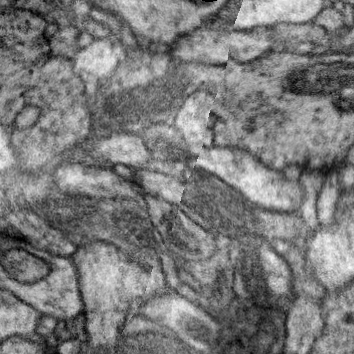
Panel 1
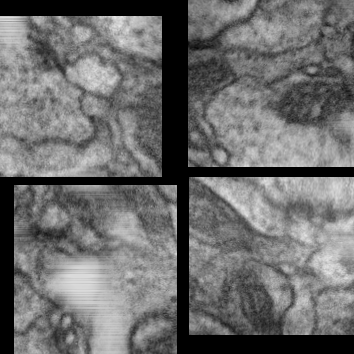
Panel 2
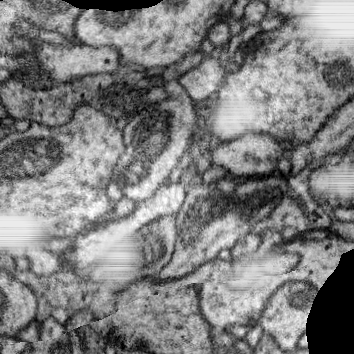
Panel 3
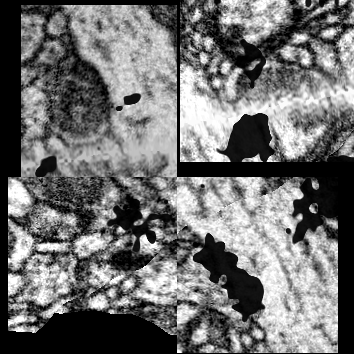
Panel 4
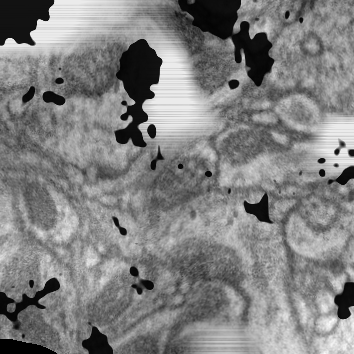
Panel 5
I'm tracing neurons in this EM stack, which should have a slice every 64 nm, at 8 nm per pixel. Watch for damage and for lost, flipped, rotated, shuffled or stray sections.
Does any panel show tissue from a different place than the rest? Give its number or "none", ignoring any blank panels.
4

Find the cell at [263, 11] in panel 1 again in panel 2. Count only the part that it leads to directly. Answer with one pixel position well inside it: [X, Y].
[292, 18]

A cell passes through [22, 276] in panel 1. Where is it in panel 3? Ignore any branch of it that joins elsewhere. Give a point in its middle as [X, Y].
[278, 265]

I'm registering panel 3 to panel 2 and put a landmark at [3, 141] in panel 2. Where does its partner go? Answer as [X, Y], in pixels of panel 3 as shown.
[302, 134]

